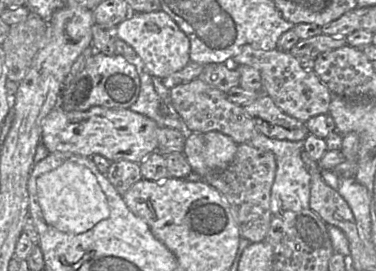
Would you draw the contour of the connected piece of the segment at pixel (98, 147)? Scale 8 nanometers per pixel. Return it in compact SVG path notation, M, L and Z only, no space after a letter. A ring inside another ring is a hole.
M56 106L42 121L41 143L52 152L71 153L83 157L101 155L110 162L120 160L141 163L157 151L157 123L129 109L94 106L85 111L65 111Z

